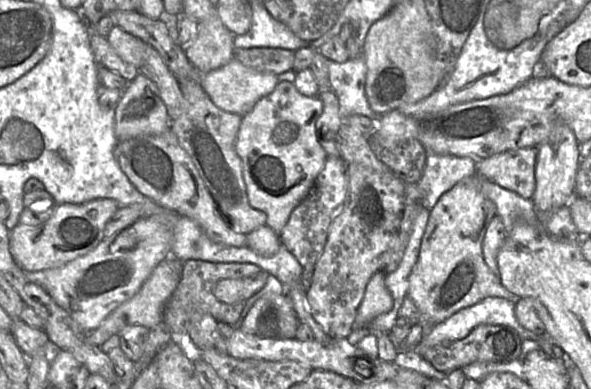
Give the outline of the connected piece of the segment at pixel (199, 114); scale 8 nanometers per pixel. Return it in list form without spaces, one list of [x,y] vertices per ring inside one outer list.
[[[200,79],[178,81],[184,97],[184,111],[177,119],[170,120],[170,129],[192,159],[223,217],[238,233],[247,235],[265,225],[267,216],[248,202],[242,162],[235,149],[242,116],[218,108],[203,89]]]

